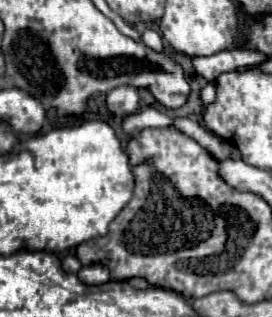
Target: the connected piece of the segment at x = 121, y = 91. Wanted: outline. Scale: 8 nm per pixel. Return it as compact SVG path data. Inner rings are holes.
M118 86L118 88L108 92L106 104L108 104L108 110L112 114L126 116L126 114L132 114L132 112L138 110L138 106L140 106L140 94L132 86Z

